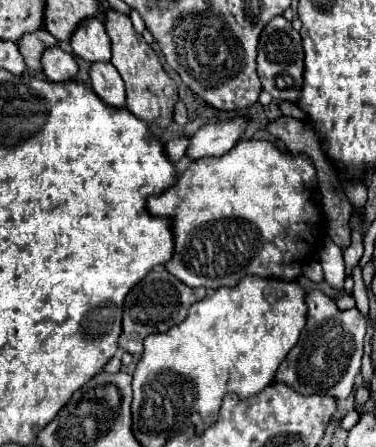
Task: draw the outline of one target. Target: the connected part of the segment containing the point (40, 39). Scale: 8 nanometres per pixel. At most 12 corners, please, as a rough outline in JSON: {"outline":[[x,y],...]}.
{"outline":[[42,28],[18,40],[30,70],[40,70],[40,56],[58,42]]}

